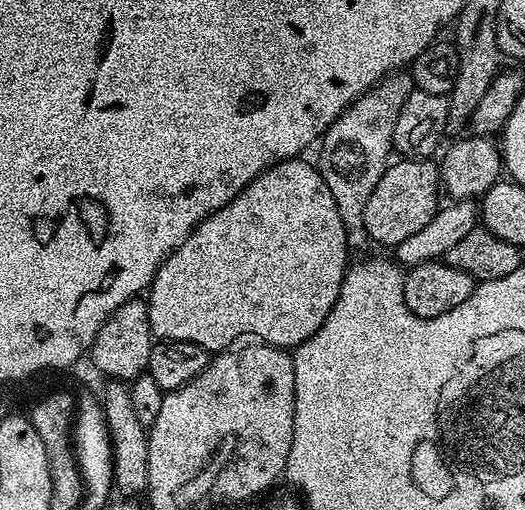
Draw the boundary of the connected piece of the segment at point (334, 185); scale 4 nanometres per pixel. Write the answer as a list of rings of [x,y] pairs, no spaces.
[[[399,70],[378,81],[373,88],[356,99],[330,124],[320,140],[320,158],[316,167],[325,185],[335,198],[340,220],[345,228],[347,251],[357,257],[369,255],[373,241],[364,226],[363,212],[372,190],[390,165],[393,153],[396,121],[400,109],[414,91],[411,73]]]

